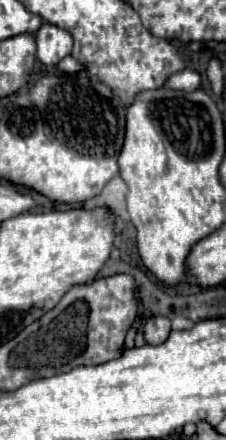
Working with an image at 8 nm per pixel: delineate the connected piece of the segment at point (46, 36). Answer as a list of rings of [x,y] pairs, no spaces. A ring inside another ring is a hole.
[[[44,23],[38,33],[36,33],[36,57],[40,63],[44,65],[56,65],[60,59],[64,59],[66,55],[70,55],[72,51],[72,37],[68,31]]]

